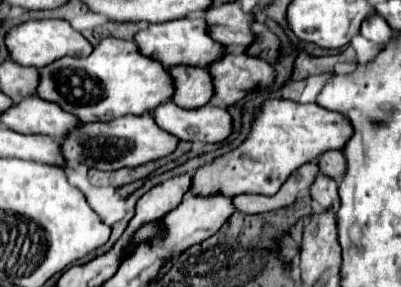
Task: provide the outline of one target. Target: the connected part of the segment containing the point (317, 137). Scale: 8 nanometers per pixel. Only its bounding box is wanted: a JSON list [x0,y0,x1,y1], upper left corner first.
[190,100,352,196]

